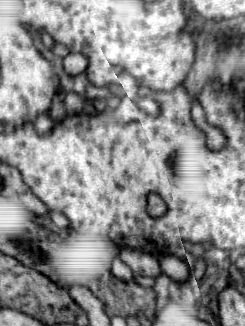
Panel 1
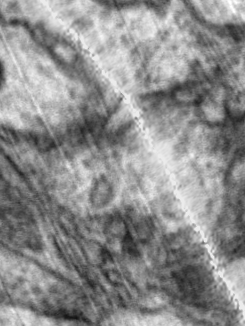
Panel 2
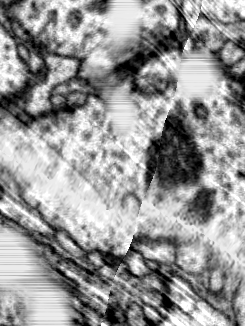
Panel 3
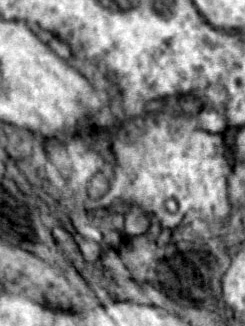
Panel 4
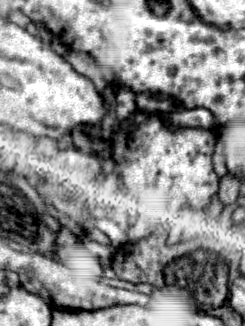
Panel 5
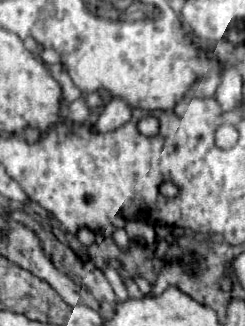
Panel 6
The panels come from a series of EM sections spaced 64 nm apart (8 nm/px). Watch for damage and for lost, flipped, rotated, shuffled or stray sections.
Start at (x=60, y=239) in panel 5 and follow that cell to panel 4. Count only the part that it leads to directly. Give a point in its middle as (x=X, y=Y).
(x=70, y=250)

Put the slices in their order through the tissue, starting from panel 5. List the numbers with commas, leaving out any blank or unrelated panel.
5, 4, 2, 6, 1, 3

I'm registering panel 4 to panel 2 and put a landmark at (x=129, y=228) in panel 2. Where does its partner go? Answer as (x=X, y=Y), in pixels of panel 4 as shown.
(x=126, y=223)

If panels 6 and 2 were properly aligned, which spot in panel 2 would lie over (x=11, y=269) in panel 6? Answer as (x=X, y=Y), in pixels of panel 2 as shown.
(x=19, y=264)

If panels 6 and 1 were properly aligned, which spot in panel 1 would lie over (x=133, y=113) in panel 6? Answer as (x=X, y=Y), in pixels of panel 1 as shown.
(x=136, y=92)

